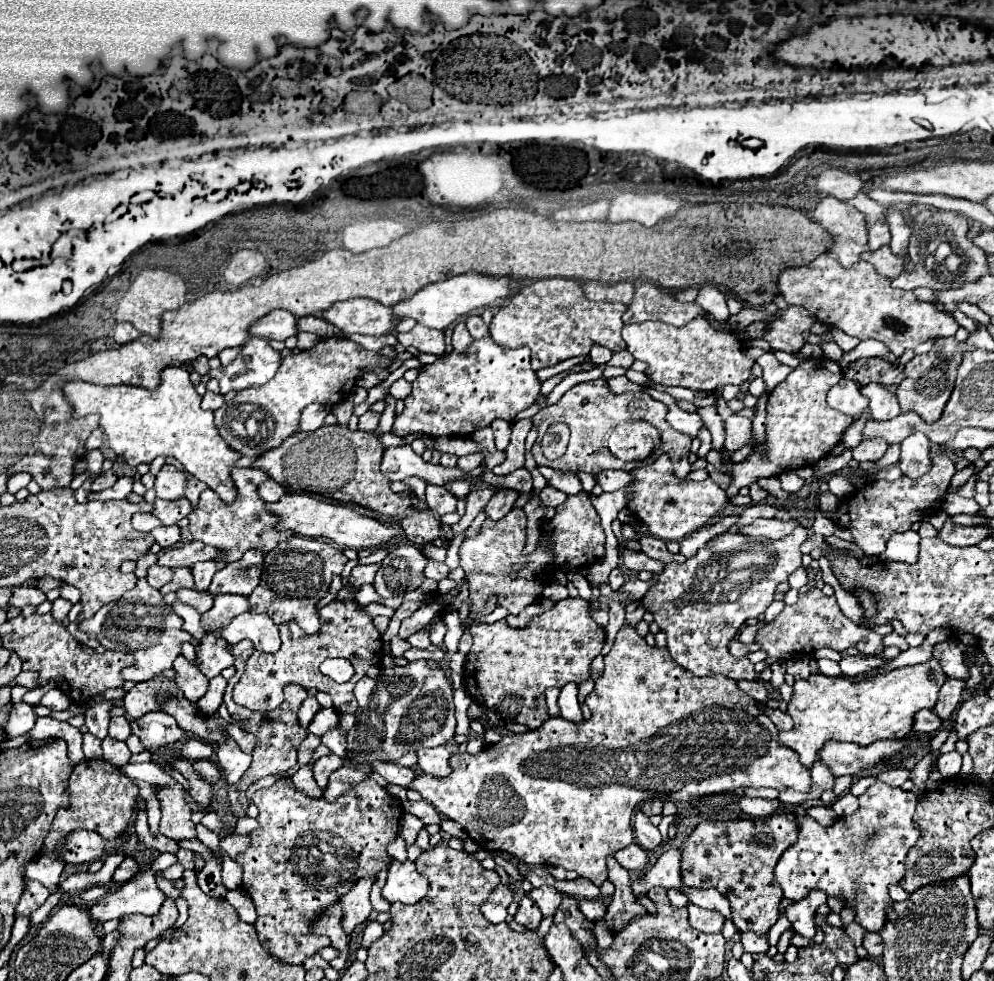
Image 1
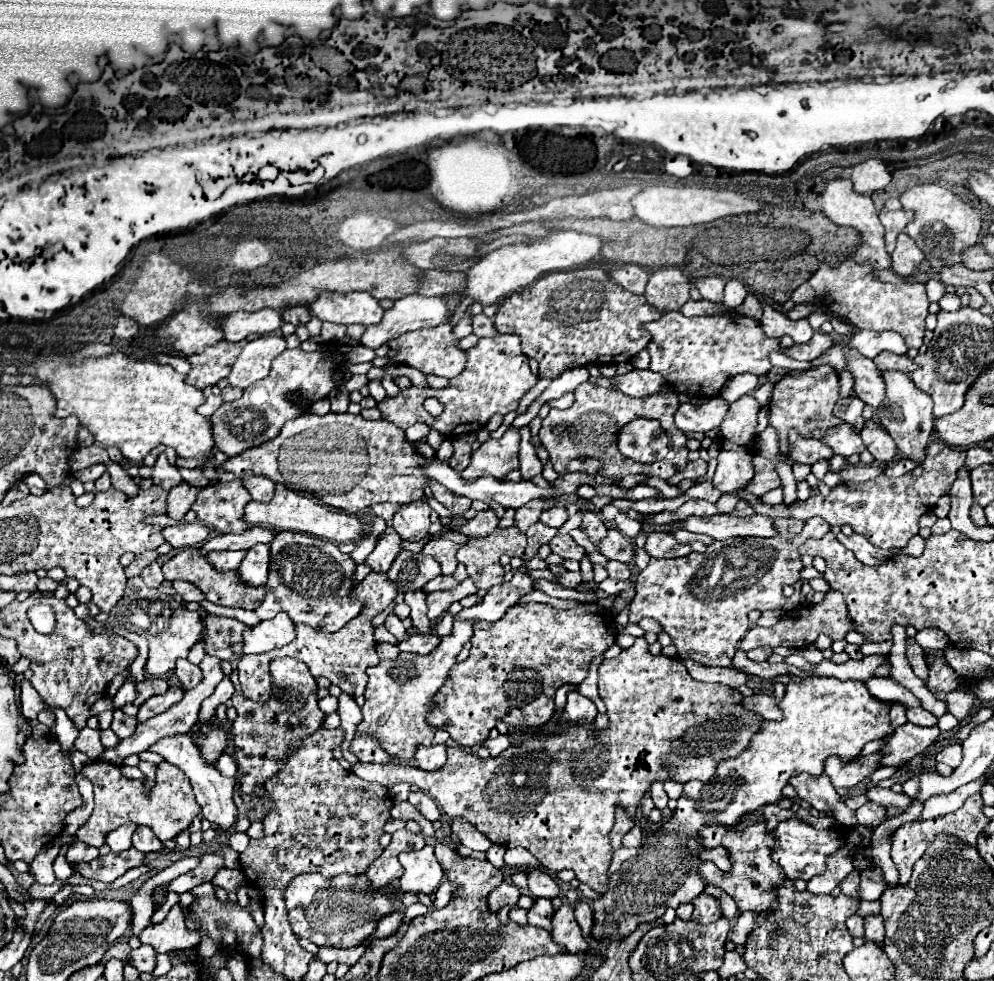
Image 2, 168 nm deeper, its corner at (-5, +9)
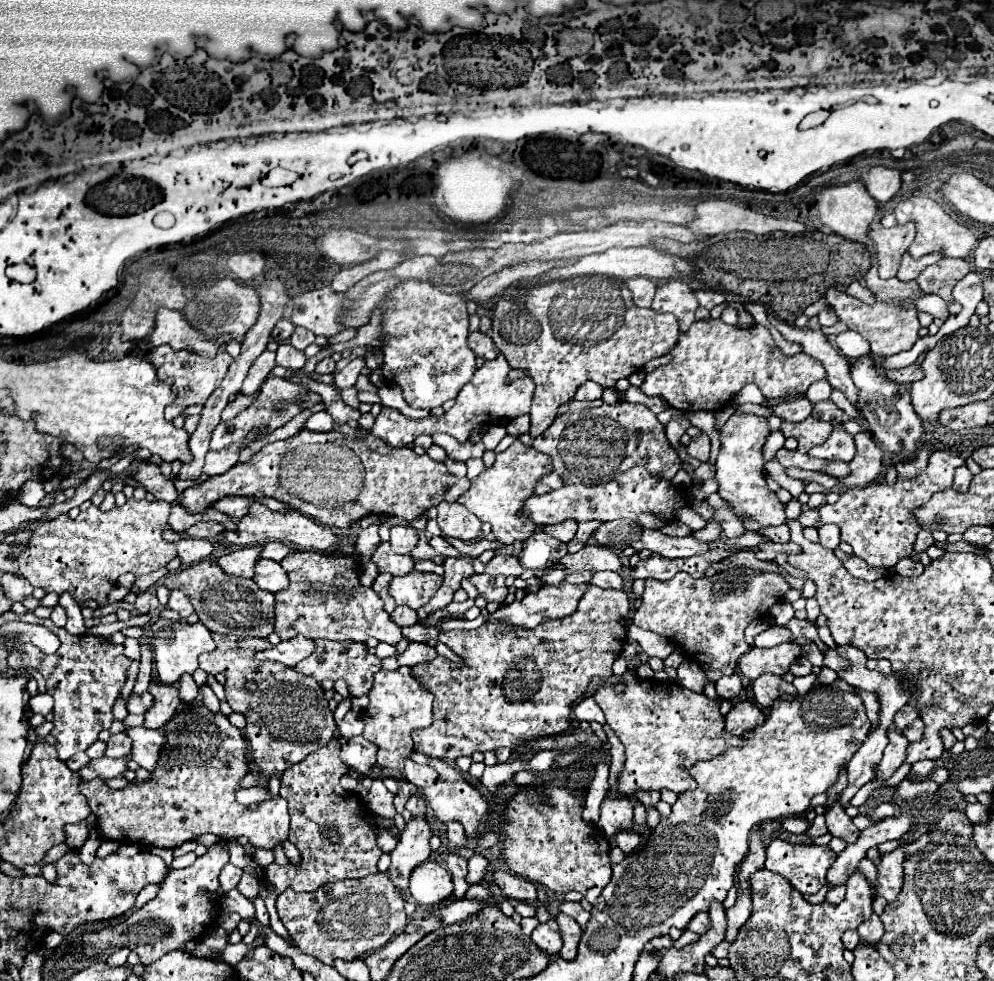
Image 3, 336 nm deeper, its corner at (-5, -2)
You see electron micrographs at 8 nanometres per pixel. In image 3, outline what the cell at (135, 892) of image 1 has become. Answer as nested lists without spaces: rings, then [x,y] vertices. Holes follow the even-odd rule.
[[[228,863],[228,865],[222,869],[222,873],[220,873],[220,885],[222,885],[222,891],[228,893],[230,889],[234,889],[234,887],[238,885],[242,873],[244,873],[242,869],[238,869],[238,867],[234,867],[232,863]]]

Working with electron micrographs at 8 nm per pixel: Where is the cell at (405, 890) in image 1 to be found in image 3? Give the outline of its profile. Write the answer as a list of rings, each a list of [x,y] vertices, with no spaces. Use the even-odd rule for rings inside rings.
[[[426,861],[412,871],[410,893],[416,903],[436,905],[450,897],[452,891],[454,891],[452,877],[440,863]]]

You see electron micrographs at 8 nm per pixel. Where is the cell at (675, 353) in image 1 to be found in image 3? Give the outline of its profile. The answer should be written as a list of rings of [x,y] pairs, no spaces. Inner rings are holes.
[[[706,319],[706,321],[696,321],[692,323],[690,331],[680,335],[680,341],[676,343],[676,347],[670,351],[672,361],[664,367],[658,367],[656,371],[648,373],[644,383],[640,385],[640,389],[646,395],[658,395],[662,399],[668,401],[670,407],[684,411],[684,413],[694,413],[694,411],[718,411],[724,405],[730,403],[730,399],[734,395],[740,393],[740,389],[746,383],[754,383],[758,385],[758,389],[762,391],[762,395],[766,399],[776,399],[776,401],[784,401],[784,399],[796,399],[796,397],[804,397],[806,389],[814,383],[824,379],[824,367],[814,361],[812,357],[804,357],[804,353],[798,353],[794,357],[786,357],[782,355],[782,351],[776,347],[770,331],[762,325],[754,325],[754,327],[732,327],[726,325],[722,319]]]

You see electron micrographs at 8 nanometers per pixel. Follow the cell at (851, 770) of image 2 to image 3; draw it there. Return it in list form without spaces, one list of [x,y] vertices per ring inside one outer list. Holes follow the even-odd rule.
[[[892,723],[888,727],[888,745],[878,767],[878,779],[888,779],[894,775],[894,771],[906,761],[906,749],[908,749],[908,739]]]

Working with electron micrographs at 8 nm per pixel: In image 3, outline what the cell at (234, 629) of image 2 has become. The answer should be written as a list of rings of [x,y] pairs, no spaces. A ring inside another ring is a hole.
[[[212,633],[212,637],[216,641],[216,649],[212,653],[200,655],[200,669],[212,675],[226,675],[226,701],[248,721],[248,725],[244,727],[244,737],[250,743],[250,753],[264,779],[280,777],[284,769],[300,763],[304,757],[308,757],[308,753],[320,749],[320,745],[328,745],[328,741],[334,737],[336,721],[332,711],[328,709],[328,699],[324,697],[320,683],[294,671],[292,667],[272,661],[256,661],[256,652],[273,647],[267,639],[228,639],[218,633]],[[248,681],[256,681],[256,693],[248,693],[244,689]]]

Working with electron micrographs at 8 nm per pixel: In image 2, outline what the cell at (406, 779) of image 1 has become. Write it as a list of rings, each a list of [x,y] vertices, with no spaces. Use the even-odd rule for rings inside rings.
[[[356,734],[356,738],[350,744],[350,750],[358,756],[360,762],[380,762],[380,764],[390,762],[390,756],[380,748],[380,744],[374,736]]]

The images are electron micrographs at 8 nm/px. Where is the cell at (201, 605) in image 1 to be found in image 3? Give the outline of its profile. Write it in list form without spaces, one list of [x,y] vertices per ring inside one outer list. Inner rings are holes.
[[[170,591],[168,607],[170,607],[172,611],[180,613],[180,617],[184,617],[184,619],[186,619],[186,617],[190,617],[190,615],[194,613],[190,599],[188,599],[184,593],[180,593],[180,591]]]

